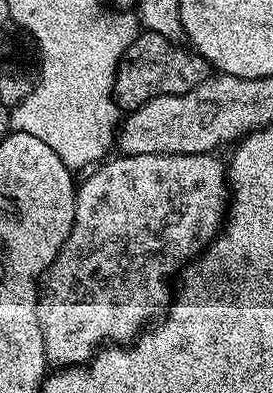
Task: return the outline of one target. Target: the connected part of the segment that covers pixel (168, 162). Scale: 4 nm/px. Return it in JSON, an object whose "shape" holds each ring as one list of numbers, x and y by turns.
{"shape":[[201,152,200,154,140,154,139,156,115,155,105,162,99,163,89,173,86,181,79,183,74,198,74,225,64,242,61,252,52,262,50,269,40,281,38,294,38,317,44,330,46,358,51,365,58,368,82,366,94,359,103,346,122,346,133,341,153,321,163,315,164,309,172,300,172,281,176,273,187,262,194,259,206,249,215,236,222,231,228,216,228,168,217,160,217,155]]}

